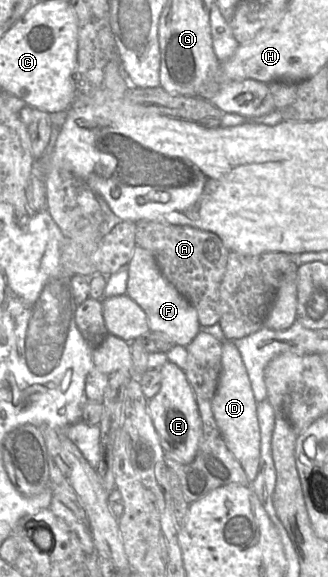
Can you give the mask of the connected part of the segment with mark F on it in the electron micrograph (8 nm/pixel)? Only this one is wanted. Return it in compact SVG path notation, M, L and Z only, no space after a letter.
M136 245L127 269L126 294L146 313L150 331L166 335L173 345L186 347L200 329L195 307L164 277L149 250Z

